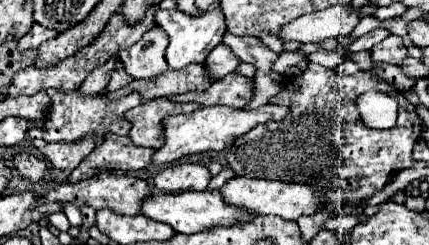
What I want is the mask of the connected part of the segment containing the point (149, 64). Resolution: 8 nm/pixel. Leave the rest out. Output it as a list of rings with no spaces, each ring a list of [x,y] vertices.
[[[155,26],[139,42],[135,42],[129,48],[123,48],[119,60],[125,64],[125,70],[133,78],[153,78],[169,70],[165,62],[167,42],[169,36],[165,36],[165,30]]]

